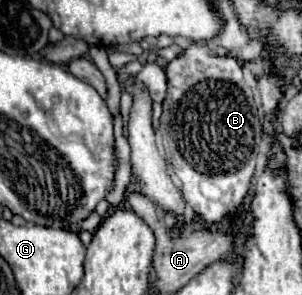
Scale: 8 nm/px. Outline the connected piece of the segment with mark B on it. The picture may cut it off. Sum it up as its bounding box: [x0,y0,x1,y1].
[158,38,262,224]

